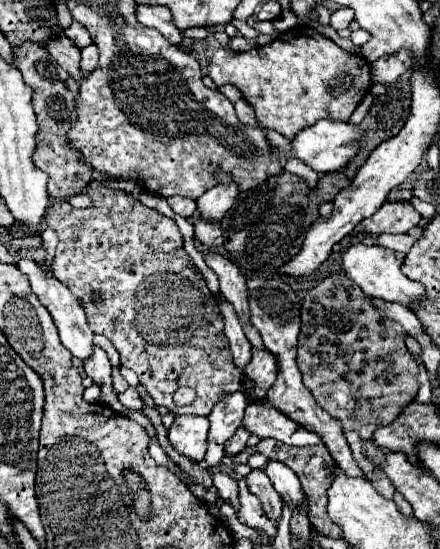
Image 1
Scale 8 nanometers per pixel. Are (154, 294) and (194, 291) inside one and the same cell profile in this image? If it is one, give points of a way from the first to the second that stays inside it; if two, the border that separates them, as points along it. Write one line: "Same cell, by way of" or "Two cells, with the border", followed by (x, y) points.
Same cell, by way of (174, 296)

